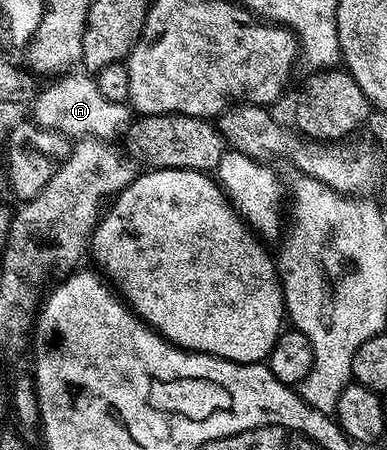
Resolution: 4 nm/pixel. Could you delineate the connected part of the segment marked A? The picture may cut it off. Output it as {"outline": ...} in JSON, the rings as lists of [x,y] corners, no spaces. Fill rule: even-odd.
{"outline":[[[72,70],[57,75],[53,80],[56,80],[53,84],[37,91],[30,104],[31,119],[39,127],[48,128],[51,132],[61,132],[69,138],[95,138],[109,142],[115,141],[115,136],[121,137],[127,133],[134,120],[129,105],[125,102],[110,102],[110,98],[104,97],[102,90],[98,90],[95,75],[83,70]]]}

